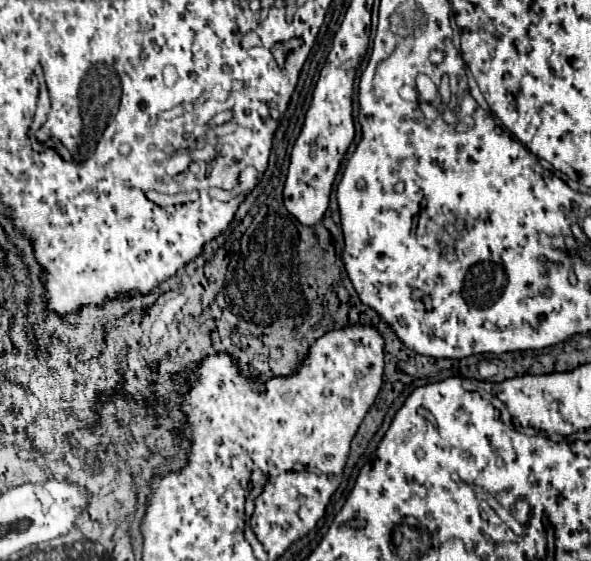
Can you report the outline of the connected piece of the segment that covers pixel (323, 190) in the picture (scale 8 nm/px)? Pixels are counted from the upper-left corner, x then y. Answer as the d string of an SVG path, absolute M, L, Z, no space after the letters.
M334 35L334 47L316 83L310 111L306 113L304 127L292 149L290 171L284 185L284 205L302 225L316 225L324 217L330 201L332 183L340 169L340 161L354 139L354 121L352 121L354 77L356 69L366 57L366 51L368 51L368 35Z

